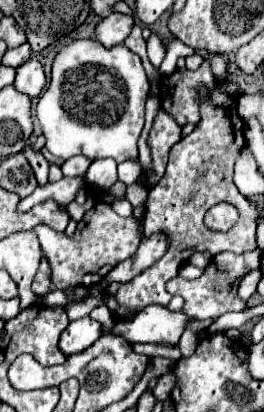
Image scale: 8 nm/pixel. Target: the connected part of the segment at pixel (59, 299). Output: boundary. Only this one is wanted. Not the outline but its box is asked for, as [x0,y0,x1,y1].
[43,291,69,307]

